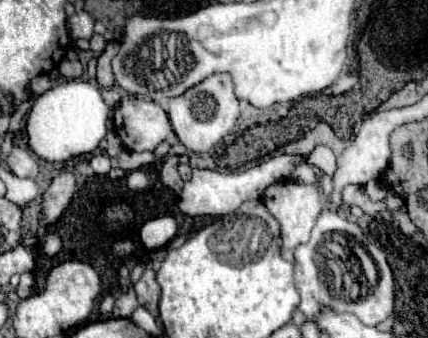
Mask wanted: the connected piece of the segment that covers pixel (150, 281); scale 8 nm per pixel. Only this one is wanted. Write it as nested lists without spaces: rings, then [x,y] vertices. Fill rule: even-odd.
[[[146,268],[140,280],[134,284],[136,296],[140,306],[144,306],[156,320],[158,320],[158,298],[160,298],[160,286],[156,282],[156,274],[152,268]]]

